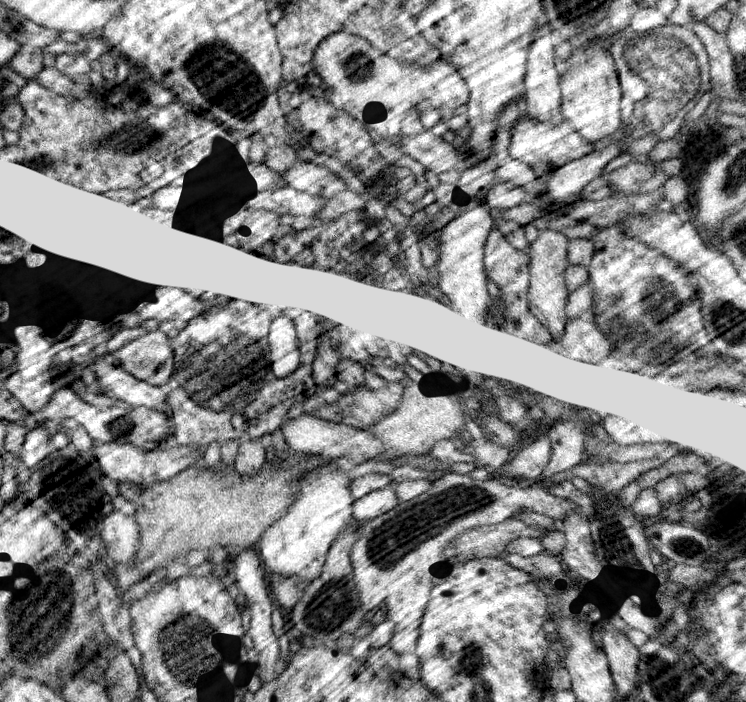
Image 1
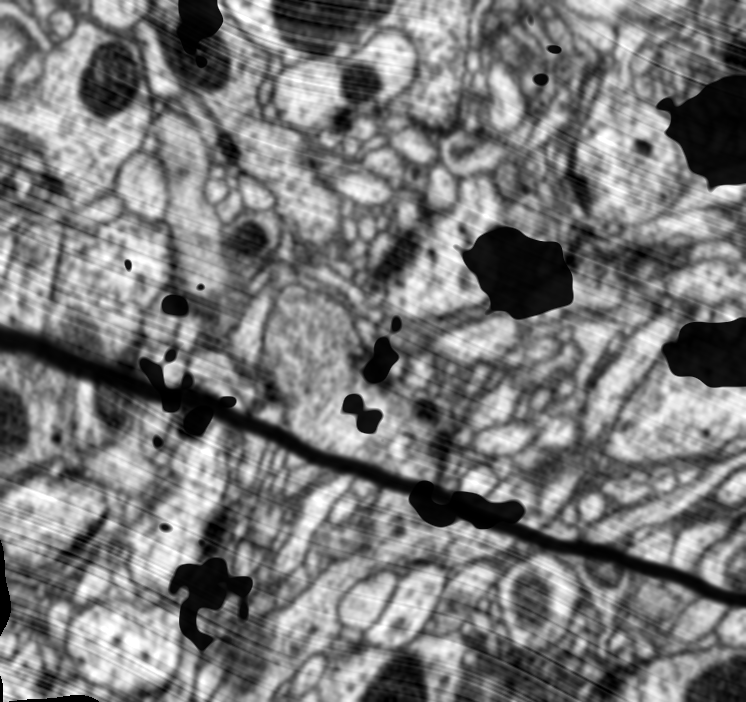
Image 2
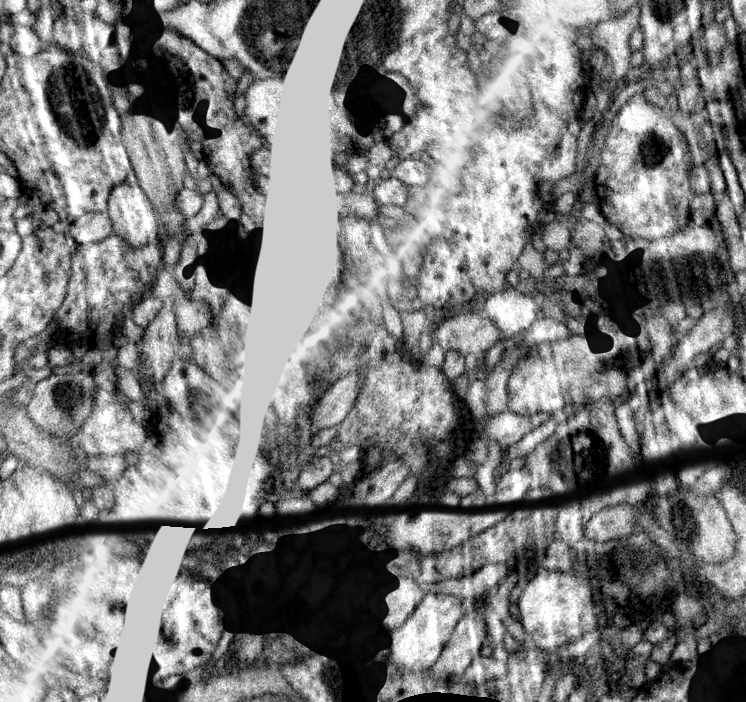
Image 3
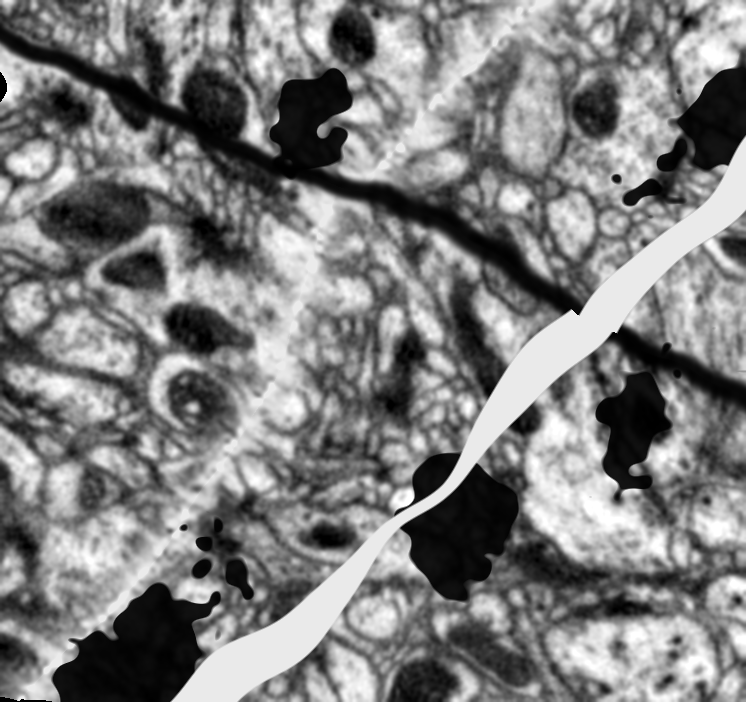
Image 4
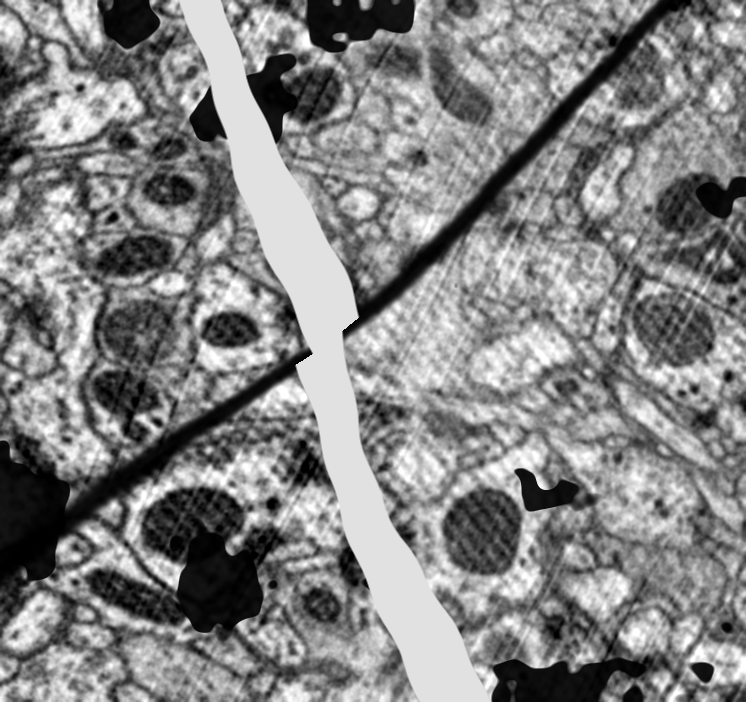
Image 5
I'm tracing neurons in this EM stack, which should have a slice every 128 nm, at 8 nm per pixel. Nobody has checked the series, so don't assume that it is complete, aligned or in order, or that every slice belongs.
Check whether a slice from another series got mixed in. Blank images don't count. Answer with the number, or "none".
5

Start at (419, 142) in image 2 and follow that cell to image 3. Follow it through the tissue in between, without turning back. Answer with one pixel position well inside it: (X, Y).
(414, 172)

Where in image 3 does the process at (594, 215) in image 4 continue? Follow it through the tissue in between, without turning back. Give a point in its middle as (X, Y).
(133, 216)

